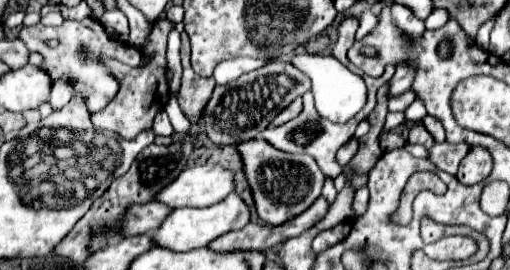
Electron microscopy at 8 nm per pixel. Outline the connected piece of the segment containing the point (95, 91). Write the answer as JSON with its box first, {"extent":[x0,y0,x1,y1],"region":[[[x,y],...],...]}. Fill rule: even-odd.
{"extent":[20,20,142,112],"region":[[[92,20],[92,26],[88,26],[84,22],[64,22],[58,28],[36,24],[36,26],[30,26],[30,28],[22,28],[20,30],[20,40],[24,40],[24,44],[28,46],[30,52],[40,52],[44,56],[42,70],[46,70],[52,80],[68,76],[70,80],[76,82],[74,84],[74,92],[84,92],[88,96],[86,102],[88,102],[88,110],[90,112],[102,110],[116,96],[116,92],[120,88],[120,82],[110,74],[108,66],[102,62],[102,56],[114,58],[114,60],[118,60],[118,62],[128,66],[140,66],[140,58],[142,58],[138,48],[106,36],[102,24],[96,22],[96,20]],[[50,38],[58,38],[60,46],[58,48],[50,48],[46,44],[46,40],[50,40]],[[82,50],[92,50],[92,58],[80,58]]]}

